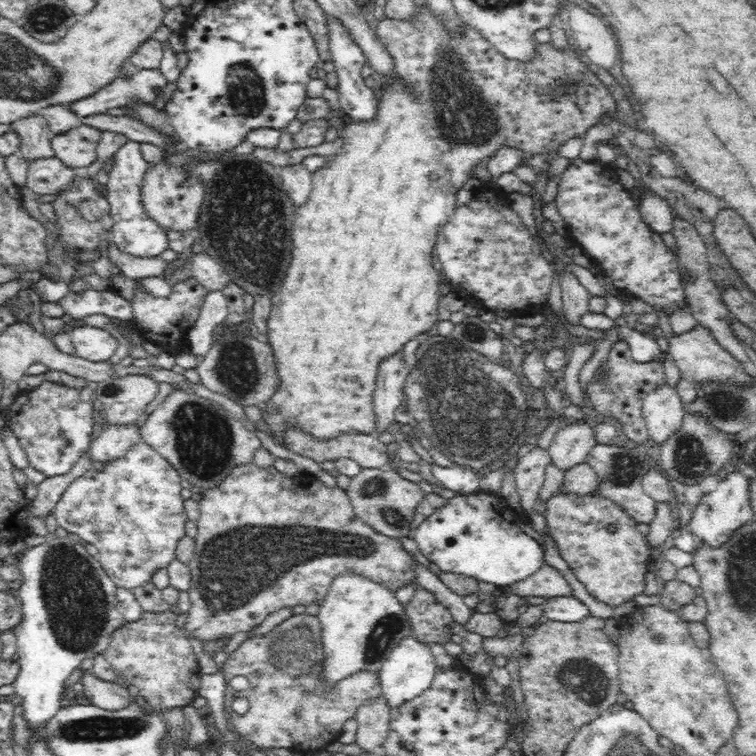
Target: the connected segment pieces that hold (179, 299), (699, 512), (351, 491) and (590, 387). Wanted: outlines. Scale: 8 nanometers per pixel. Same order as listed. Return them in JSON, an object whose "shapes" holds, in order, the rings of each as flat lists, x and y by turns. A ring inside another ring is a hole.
{"shapes":[[[194,278,174,284,172,294,166,298,156,297,148,293,148,290,136,286,134,295,130,298,130,304,133,318,138,319,138,323,142,325,140,328,142,338,155,342,162,350,170,354,182,352,186,332,194,326,208,293,209,290]],[[738,472,728,473,724,480,718,482,716,488,706,494,693,512,688,530,696,536,700,543,709,548,720,548,748,524,752,525,753,512,748,501,748,476]],[[363,469,345,489,358,519,388,538,401,539,409,536,409,526,419,513,421,503,427,498,426,492,394,469]],[[618,340,610,347,600,366,592,373,591,379,581,387,581,390,587,396,596,414,614,420,624,432,624,436,640,446,644,440,649,440,642,412,644,398,654,390,662,388,667,384,666,381,662,362,656,359,636,362,632,356,630,343,626,340]]]}

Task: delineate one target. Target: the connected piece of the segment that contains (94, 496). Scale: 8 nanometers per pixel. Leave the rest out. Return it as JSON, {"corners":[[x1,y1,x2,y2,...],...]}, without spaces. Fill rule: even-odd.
{"corners":[[138,442,123,458,104,465,102,471,91,469,78,478,64,492,54,517,70,536,78,536,98,549,103,568,117,587,135,589,151,582,158,569,167,568,167,564,176,558,176,545,184,536,184,524,188,520,182,489,180,477,172,465,168,465,150,446]]}

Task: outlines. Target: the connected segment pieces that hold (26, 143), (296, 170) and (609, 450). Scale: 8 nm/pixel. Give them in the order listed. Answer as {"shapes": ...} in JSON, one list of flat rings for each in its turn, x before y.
{"shapes":[[[41,114,28,116,12,124,12,130,20,135,20,149,18,152,26,162,39,162,46,158,56,157,52,149,54,134]],[[302,164,279,167,282,184,295,207,304,206,312,192,312,173]],[[596,444,588,453,587,463,596,473,598,483,593,494,596,497,616,503,628,517,640,524,650,524,655,517,656,502,646,495,642,486,644,476,653,469,650,466,649,458,638,448,618,448,618,446,605,446]]]}

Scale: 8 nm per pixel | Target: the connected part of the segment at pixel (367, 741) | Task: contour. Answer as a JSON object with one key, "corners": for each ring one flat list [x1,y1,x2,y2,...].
{"corners":[[384,697,372,698,360,706,357,722,356,746,362,752,381,751,390,732,391,712]]}

